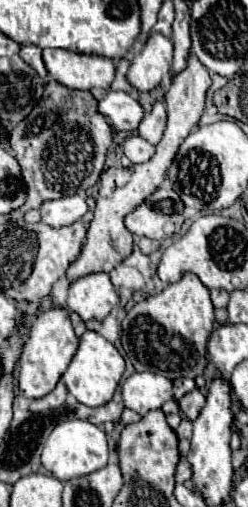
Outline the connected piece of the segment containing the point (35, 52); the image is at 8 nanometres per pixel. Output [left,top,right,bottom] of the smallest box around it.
[20,45,50,83]

